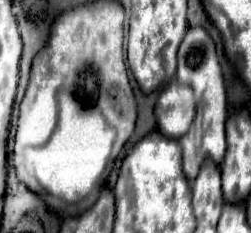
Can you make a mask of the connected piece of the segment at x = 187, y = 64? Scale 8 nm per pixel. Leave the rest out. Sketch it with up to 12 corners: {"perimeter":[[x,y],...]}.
{"perimeter":[[190,27],[176,81],[196,117],[180,137],[184,173],[226,151],[226,89],[212,37]]}

